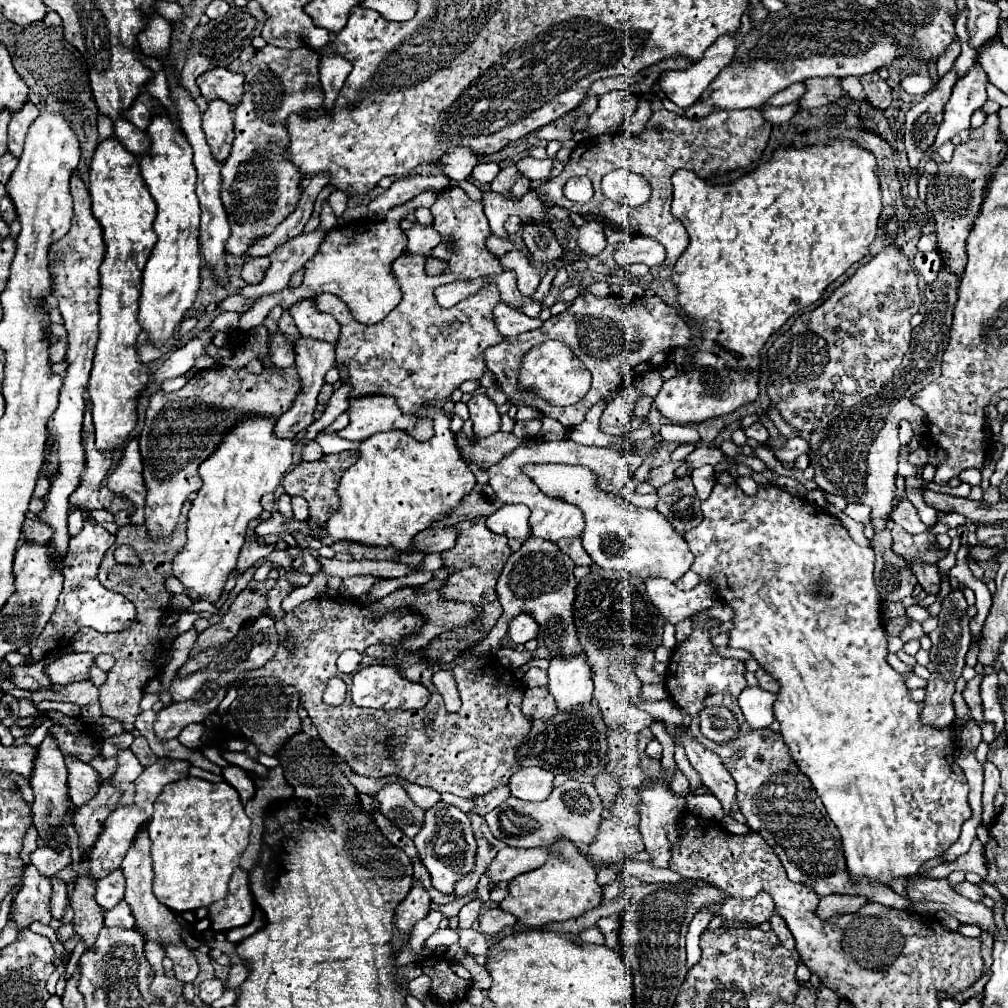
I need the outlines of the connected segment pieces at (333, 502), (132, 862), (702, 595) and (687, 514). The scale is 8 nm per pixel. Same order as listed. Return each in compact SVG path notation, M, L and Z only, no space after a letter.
M340 452L340 454L326 454L316 462L300 462L296 464L282 480L282 488L290 496L302 496L310 504L310 522L314 526L322 526L328 520L328 512L338 508L338 498L336 498L336 486L340 482L342 472L358 458L356 452Z
M146 830L136 838L136 842L132 842L132 846L122 862L122 872L126 876L126 898L124 900L132 908L132 916L136 920L136 932L140 932L140 936L144 940L158 942L162 948L180 944L182 928L176 920L176 914L172 910L164 908L164 904L160 904L152 892L152 858L150 858L150 838L148 838Z
M652 578L646 582L646 594L668 624L678 624L714 604L714 588L706 584L692 590L678 590L668 580Z
M676 476L668 484L660 486L656 510L666 516L680 534L700 524L700 498L696 496L690 476Z

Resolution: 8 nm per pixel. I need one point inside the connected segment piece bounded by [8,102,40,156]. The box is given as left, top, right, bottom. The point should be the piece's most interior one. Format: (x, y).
(21, 120)

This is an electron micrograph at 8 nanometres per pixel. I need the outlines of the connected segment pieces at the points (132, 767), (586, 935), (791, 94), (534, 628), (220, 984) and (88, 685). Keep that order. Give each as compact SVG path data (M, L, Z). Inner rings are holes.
M120 748L114 756L114 760L118 762L116 766L116 772L108 778L108 782L122 792L122 798L118 800L116 808L122 808L122 806L130 806L132 800L134 800L134 782L136 778L140 776L140 772L144 770L142 764L138 762L136 756L132 756L130 748Z
M596 926L587 928L579 934L582 941L589 944L604 945L604 936Z
M792 84L790 88L780 90L776 96L770 96L768 102L764 102L764 106L782 106L782 104L790 104L790 102L798 102L798 98L804 94L804 84Z
M518 614L516 618L512 618L508 622L508 636L516 642L516 644L524 644L532 638L538 638L538 624L532 616L528 614Z
M210 978L210 980L202 982L202 986L200 986L200 994L198 994L198 996L200 996L206 1004L212 1004L214 1000L218 1000L218 998L222 996L224 986L226 986L224 980L220 980L220 978Z
M72 682L66 686L52 686L50 690L36 690L32 692L32 702L38 704L42 700L56 700L56 702L72 702L78 706L86 706L98 702L98 688L90 682Z

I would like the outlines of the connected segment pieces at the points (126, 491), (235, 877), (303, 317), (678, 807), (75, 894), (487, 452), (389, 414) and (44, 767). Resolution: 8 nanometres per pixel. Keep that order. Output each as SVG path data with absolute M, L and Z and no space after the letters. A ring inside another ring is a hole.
M130 438L124 446L124 452L118 460L116 470L108 476L108 488L116 494L132 500L136 504L136 512L131 517L131 524L144 524L144 480L142 480L142 458L136 444L136 438Z
M236 868L228 884L228 896L224 900L214 902L208 910L214 930L228 932L232 928L246 926L254 914L252 894L248 888L248 872Z
M302 300L290 308L290 314L304 338L322 340L328 344L336 344L340 338L340 324L330 314L322 314L312 308L312 300Z
M656 784L650 790L640 790L642 808L640 808L640 834L650 854L650 864L654 868L668 868L670 846L664 834L666 824L674 824L680 814L688 814L686 800L670 792L668 786Z
M88 874L76 880L74 890L70 894L70 904L74 908L74 920L72 920L74 932L82 936L86 948L90 948L96 942L98 932L104 928L102 922L104 910L96 902L94 894L96 894L96 880Z
M460 432L460 434L456 434L456 442L458 442L462 458L466 462L478 464L484 470L490 468L492 464L496 464L502 456L510 454L516 446L522 444L522 440L518 440L512 432L510 434L498 432L498 434L492 434L488 438L478 438L478 436L468 438ZM470 442L476 442L476 444L470 446Z
M358 396L358 398L350 398L350 426L346 426L344 430L338 432L338 436L346 438L346 440L364 440L376 432L386 432L386 430L406 430L408 434L412 434L416 440L430 440L434 430L432 430L432 422L428 418L416 420L414 414L404 414L400 412L400 408L396 406L396 400L392 396Z
M46 734L42 744L36 748L36 764L32 770L32 776L28 778L32 792L34 792L34 802L32 802L32 826L36 826L40 838L46 838L50 828L58 828L62 822L62 816L68 808L68 770L64 764L64 756L56 744L56 738L52 734Z

